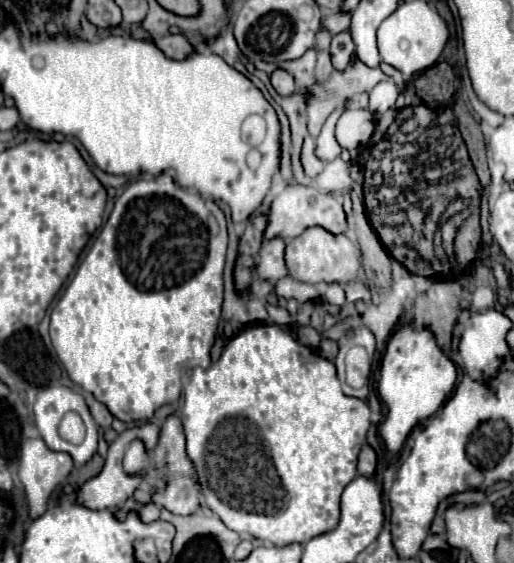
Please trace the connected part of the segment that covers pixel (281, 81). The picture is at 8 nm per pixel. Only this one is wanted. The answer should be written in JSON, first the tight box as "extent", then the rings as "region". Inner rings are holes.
{"extent":[271,68,295,96],"region":[[[277,68],[277,70],[273,70],[271,72],[271,84],[273,84],[273,88],[277,90],[277,94],[281,94],[281,96],[289,96],[289,94],[293,94],[295,92],[295,80],[293,80],[293,76],[287,72],[287,70],[283,70],[283,68]]]}

